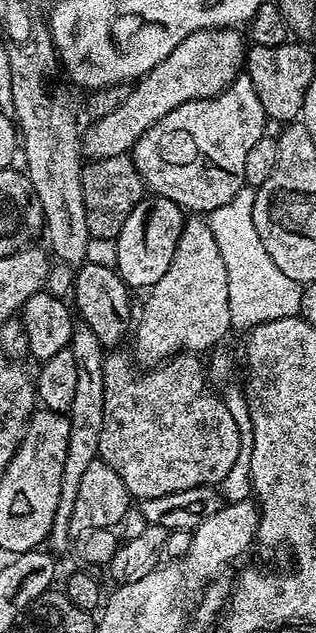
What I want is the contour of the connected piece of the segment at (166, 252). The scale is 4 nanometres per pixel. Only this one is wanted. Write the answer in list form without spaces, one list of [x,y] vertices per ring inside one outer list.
[[[147,195],[124,218],[114,244],[116,271],[127,288],[149,290],[160,278],[164,278],[168,266],[172,266],[172,254],[176,254],[176,242],[180,242],[184,209],[163,196]]]

